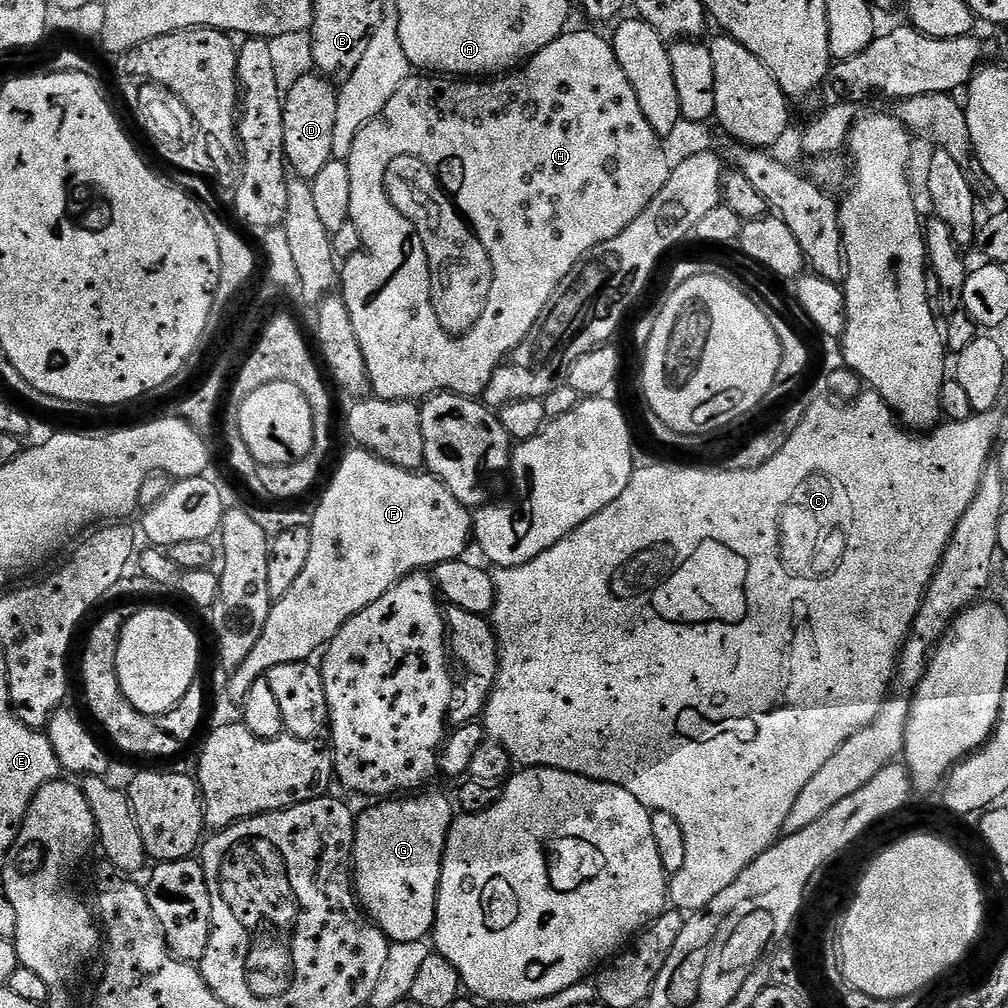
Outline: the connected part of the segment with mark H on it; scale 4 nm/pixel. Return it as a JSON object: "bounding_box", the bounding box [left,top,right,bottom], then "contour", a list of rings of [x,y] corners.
{"bounding_box":[342,31,670,402],"contour":[[[565,31],[564,35],[559,36],[554,42],[550,42],[550,46],[546,46],[523,66],[517,67],[491,82],[469,82],[464,78],[445,78],[440,74],[413,74],[402,82],[402,86],[398,86],[398,94],[394,94],[394,98],[390,98],[390,102],[386,102],[386,110],[382,110],[382,114],[378,114],[378,118],[370,121],[358,134],[358,138],[354,138],[354,150],[350,150],[346,163],[350,170],[350,223],[358,226],[360,250],[355,252],[349,260],[343,261],[342,288],[344,284],[344,289],[342,289],[342,295],[346,302],[346,310],[350,310],[350,322],[354,322],[354,334],[358,334],[358,346],[362,346],[362,358],[366,358],[368,383],[375,395],[387,400],[414,400],[417,402],[434,396],[437,392],[456,392],[459,396],[479,397],[496,367],[506,359],[508,353],[516,348],[518,342],[522,342],[522,338],[526,338],[526,334],[534,326],[534,322],[538,322],[538,318],[544,312],[544,307],[550,302],[550,298],[556,287],[562,282],[562,278],[566,278],[566,274],[570,274],[573,266],[590,249],[620,234],[634,218],[638,218],[638,214],[642,214],[642,210],[656,197],[658,190],[662,190],[662,186],[666,186],[670,163],[668,164],[668,156],[664,153],[665,141],[656,133],[654,126],[650,126],[650,122],[646,122],[646,114],[642,114],[642,106],[638,106],[638,94],[634,94],[634,86],[630,86],[630,78],[626,78],[622,66],[618,66],[618,58],[612,49],[611,39],[604,37],[603,40],[596,32],[572,31]]]}

